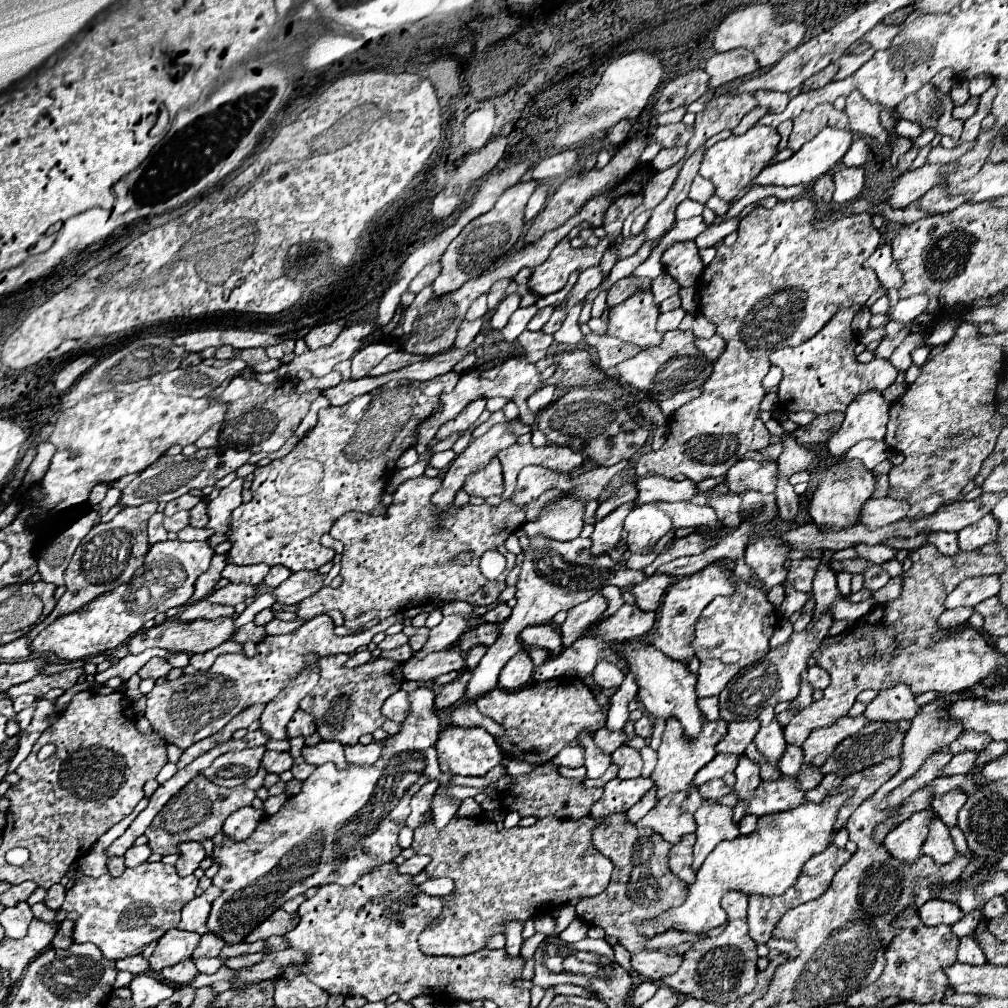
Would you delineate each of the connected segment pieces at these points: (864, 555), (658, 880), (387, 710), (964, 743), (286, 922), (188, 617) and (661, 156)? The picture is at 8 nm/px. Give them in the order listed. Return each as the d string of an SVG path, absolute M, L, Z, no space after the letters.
M860 543L854 551L860 559L866 559L866 561L872 561L872 563L878 563L878 565L896 557L896 549L890 549L890 547L884 547L884 545L862 545Z
M616 813L598 823L592 831L592 841L594 847L614 863L614 871L606 891L580 899L576 913L588 925L598 925L606 935L616 937L630 953L640 953L646 949L648 939L638 933L638 923L634 921L652 921L670 907L682 905L686 899L686 883L676 879L668 867L668 851L672 845L648 827L638 829L628 821L626 813Z
M400 689L394 695L390 695L386 699L386 703L382 705L382 715L392 719L392 721L402 723L406 719L406 715L408 715L408 693Z
M962 731L962 735L958 735L956 741L952 741L948 747L942 747L940 751L948 751L952 755L962 753L962 751L982 751L986 745L990 743L988 735L980 735L974 731Z
M278 909L274 911L264 923L260 923L260 927L256 927L256 931L252 931L252 935L248 935L248 939L244 939L246 943L254 943L258 939L268 939L272 935L284 935L288 933L290 929L294 929L300 921L300 915L292 915L292 913L286 913L284 909Z
M206 599L198 601L198 603L192 603L188 605L180 619L184 621L194 621L194 619L218 619L218 617L224 617L224 615L232 615L234 613L234 607L228 607L228 605L214 605L214 603L208 603Z
M684 145L674 147L674 149L662 149L662 151L656 155L656 159L652 161L652 165L654 165L656 171L664 171L664 169L680 163L684 155L686 155L686 147L684 147Z

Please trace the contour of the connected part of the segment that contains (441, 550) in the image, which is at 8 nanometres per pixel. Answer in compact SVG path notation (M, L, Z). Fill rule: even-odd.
M623 460L616 465L610 467L600 466L587 473L579 474L577 477L570 477L570 475L560 475L556 471L550 471L550 469L544 469L544 467L524 467L518 475L518 485L516 485L516 493L512 499L508 501L502 501L498 507L490 507L490 505L466 505L462 509L458 507L450 507L446 513L440 513L430 497L436 489L440 489L440 483L442 479L440 477L426 477L426 475L420 475L420 477L414 477L414 479L406 479L398 485L398 489L394 491L394 499L390 503L390 507L386 509L384 515L366 515L366 513L356 513L356 511L350 511L346 513L344 517L340 517L332 529L330 529L330 535L338 541L342 541L344 545L344 551L342 551L342 571L340 575L344 577L344 583L338 587L338 589L332 589L332 587L322 587L318 593L310 595L308 599L304 599L300 603L300 609L298 609L298 617L296 621L278 621L278 619L272 619L264 629L268 635L282 635L282 633L292 633L296 627L300 627L304 621L316 617L316 615L322 615L322 613L328 613L332 609L338 609L344 617L344 627L350 629L350 631L358 631L360 627L366 627L372 619L386 619L386 617L392 617L404 609L410 609L410 607L418 607L418 605L428 605L430 601L466 601L470 605L490 605L494 603L500 593L506 589L506 581L504 577L512 571L512 567L516 565L516 555L512 555L510 551L506 551L504 547L504 541L510 533L518 531L526 519L524 519L524 511L520 509L520 505L524 503L530 503L534 499L538 499L546 489L552 489L552 487L558 487L563 492L572 493L574 497L582 499L582 501L598 500L603 490L610 484L611 480L619 474L628 464L629 460ZM488 549L494 549L498 553L502 553L506 559L508 559L508 565L506 565L506 571L502 575L502 579L498 581L490 581L486 579L482 573L480 573L480 567L478 567L478 561L484 551Z

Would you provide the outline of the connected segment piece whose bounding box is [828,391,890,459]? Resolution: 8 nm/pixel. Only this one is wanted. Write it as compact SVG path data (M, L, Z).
M868 391L852 401L838 433L828 441L830 453L840 459L862 439L884 439L890 405L880 391Z

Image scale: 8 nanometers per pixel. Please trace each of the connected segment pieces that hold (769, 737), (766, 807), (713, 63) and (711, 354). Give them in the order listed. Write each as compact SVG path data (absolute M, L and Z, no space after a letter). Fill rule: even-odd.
M774 707L764 709L758 715L758 721L760 721L760 731L756 733L754 745L758 747L758 751L762 755L766 755L770 765L778 765L778 759L786 749L786 741L784 741L784 735L782 735L782 727L776 721Z
M782 777L778 781L762 781L760 787L756 787L756 795L748 799L748 813L752 815L766 815L766 813L778 813L778 811L788 811L804 803L804 793L802 789L796 787L796 779Z
M732 49L726 53L716 53L706 63L706 73L710 75L710 89L718 89L734 79L752 75L760 65L756 57L746 49Z
M714 335L714 337L710 337L710 339L696 339L696 347L698 347L700 351L704 351L704 355L706 355L708 359L716 361L716 359L724 353L726 343L724 343L724 339L722 339L720 335Z

